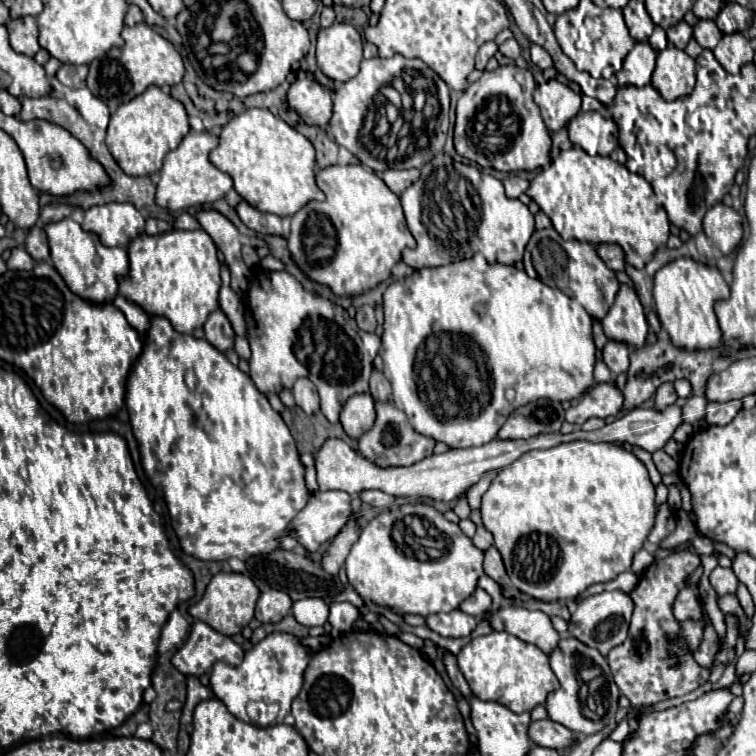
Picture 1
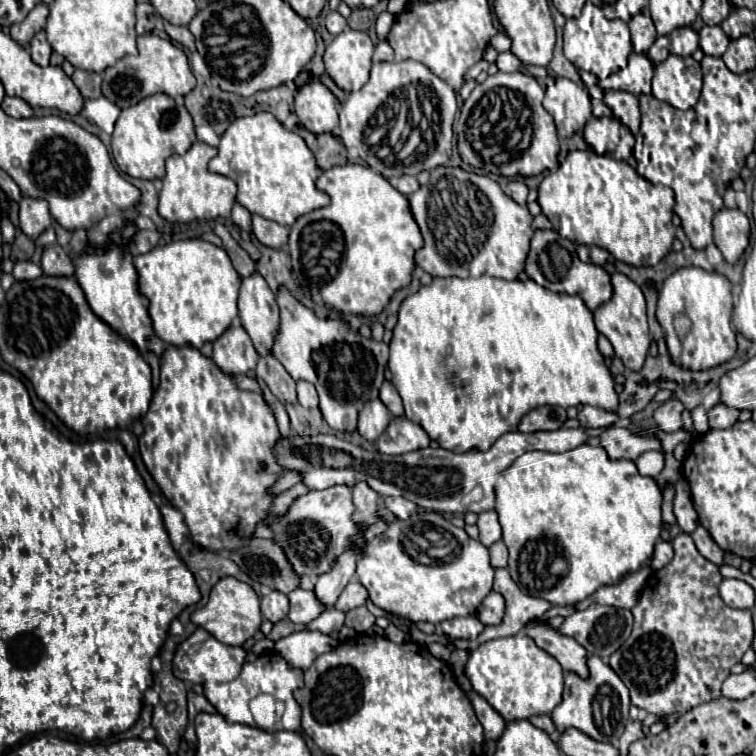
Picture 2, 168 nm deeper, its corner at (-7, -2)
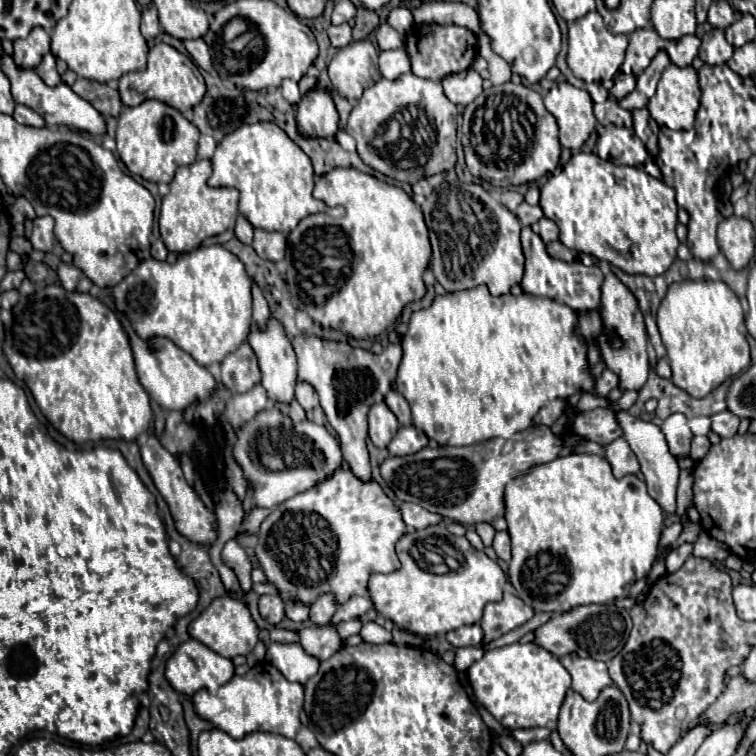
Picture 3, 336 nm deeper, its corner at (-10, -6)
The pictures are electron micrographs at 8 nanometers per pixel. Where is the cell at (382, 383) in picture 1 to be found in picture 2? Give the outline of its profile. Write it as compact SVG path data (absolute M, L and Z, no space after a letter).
M385 381L379 389L379 397L383 401L383 405L397 417L397 415L403 415L403 405L401 405L401 397L395 389L395 385L391 381Z

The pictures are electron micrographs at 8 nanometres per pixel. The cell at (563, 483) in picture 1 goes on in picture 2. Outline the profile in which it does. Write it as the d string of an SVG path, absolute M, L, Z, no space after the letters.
M581 445L573 451L565 451L565 453L547 453L547 451L527 451L523 453L519 459L513 461L511 467L507 467L497 485L495 485L495 511L499 515L499 523L503 529L503 541L509 549L509 573L513 577L513 581L519 585L519 589L531 597L541 597L547 599L551 605L571 605L571 603L579 603L585 597L593 595L599 587L603 585L615 585L619 583L625 575L635 573L637 569L641 569L641 565L653 555L653 547L657 543L657 539L661 537L661 489L655 483L653 477L645 477L637 471L637 465L629 459L617 459L611 461L611 457L607 457L607 451L601 445Z

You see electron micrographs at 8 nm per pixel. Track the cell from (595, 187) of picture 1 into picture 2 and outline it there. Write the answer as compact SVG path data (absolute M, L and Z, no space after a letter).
M593 149L571 151L559 169L547 175L539 185L539 199L543 213L549 217L553 229L579 245L597 245L607 249L617 261L629 263L633 267L651 267L657 265L671 249L675 239L673 217L673 191L669 187L655 187L647 179L639 177L637 171L625 163L605 155L593 153Z

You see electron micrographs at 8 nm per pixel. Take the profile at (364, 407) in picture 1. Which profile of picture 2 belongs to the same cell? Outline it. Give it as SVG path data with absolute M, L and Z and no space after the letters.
M373 399L365 403L365 407L359 411L357 431L363 439L375 441L377 435L381 435L381 431L385 431L385 427L389 425L389 419L391 419L389 409L381 403L381 399Z

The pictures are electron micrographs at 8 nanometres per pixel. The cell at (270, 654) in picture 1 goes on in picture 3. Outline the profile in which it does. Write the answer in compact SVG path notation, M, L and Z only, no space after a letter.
M260 663L252 667L244 677L234 675L218 691L198 691L192 697L194 713L212 723L216 729L226 731L234 739L242 739L254 731L268 731L288 739L294 739L300 723L300 709L304 703L304 689L300 683L290 683L276 667L270 663Z

